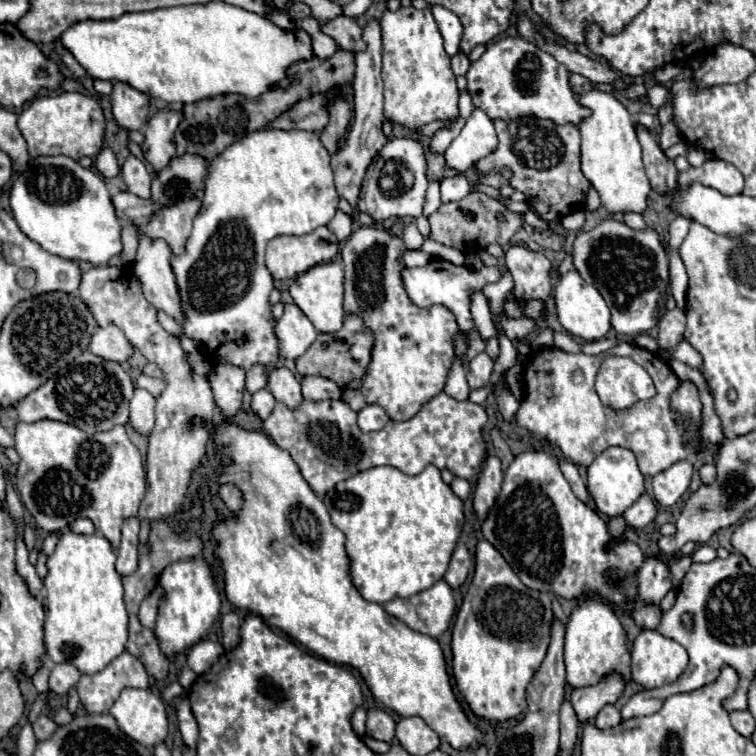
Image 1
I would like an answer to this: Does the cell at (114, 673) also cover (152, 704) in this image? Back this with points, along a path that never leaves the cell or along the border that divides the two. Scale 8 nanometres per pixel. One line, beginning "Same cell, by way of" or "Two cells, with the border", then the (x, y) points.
Two cells, with the border (108, 713), (108, 711), (111, 709), (111, 706), (113, 706), (113, 704), (119, 699), (121, 692), (125, 688), (147, 689), (150, 687)

